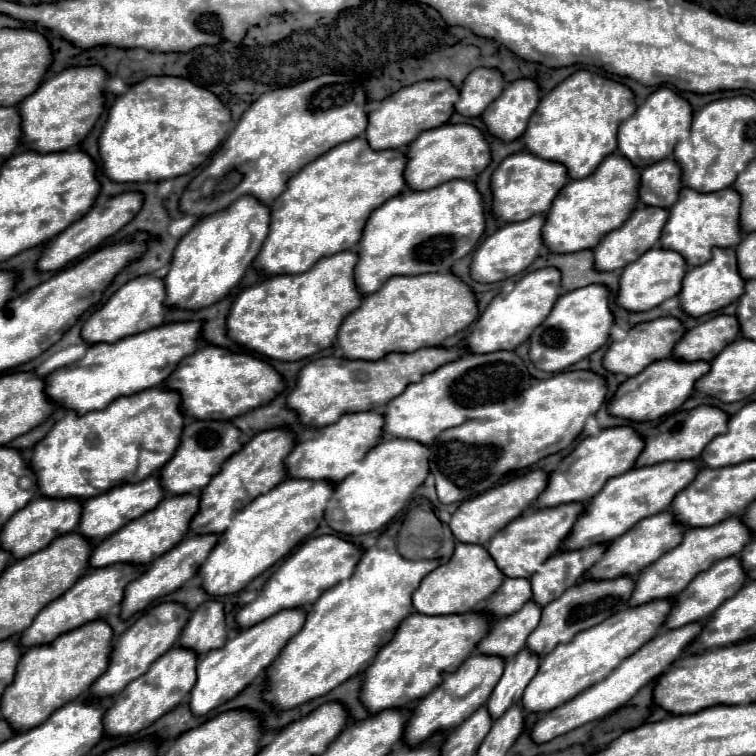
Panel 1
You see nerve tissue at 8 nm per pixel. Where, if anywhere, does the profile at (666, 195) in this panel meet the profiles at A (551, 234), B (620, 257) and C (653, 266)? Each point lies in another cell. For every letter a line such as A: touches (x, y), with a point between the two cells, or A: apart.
A: touches (639, 187)
B: touches (654, 205)
C: apart

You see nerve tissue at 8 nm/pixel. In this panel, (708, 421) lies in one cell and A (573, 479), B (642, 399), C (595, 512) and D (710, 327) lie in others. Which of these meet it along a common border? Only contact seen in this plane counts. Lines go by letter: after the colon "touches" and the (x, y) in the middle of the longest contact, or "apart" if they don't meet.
A: touches (639, 451)
B: touches (671, 412)
C: touches (665, 461)
D: apart

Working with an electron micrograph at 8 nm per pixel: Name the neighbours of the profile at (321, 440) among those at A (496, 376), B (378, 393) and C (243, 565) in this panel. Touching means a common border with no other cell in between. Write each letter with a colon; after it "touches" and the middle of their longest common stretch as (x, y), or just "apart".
A: touches (383, 424)
B: touches (361, 411)
C: touches (311, 480)

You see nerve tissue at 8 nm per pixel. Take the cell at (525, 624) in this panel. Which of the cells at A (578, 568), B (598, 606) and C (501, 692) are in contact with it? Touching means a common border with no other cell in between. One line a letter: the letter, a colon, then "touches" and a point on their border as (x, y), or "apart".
A: touches (536, 602)
B: touches (535, 627)
C: touches (515, 653)

